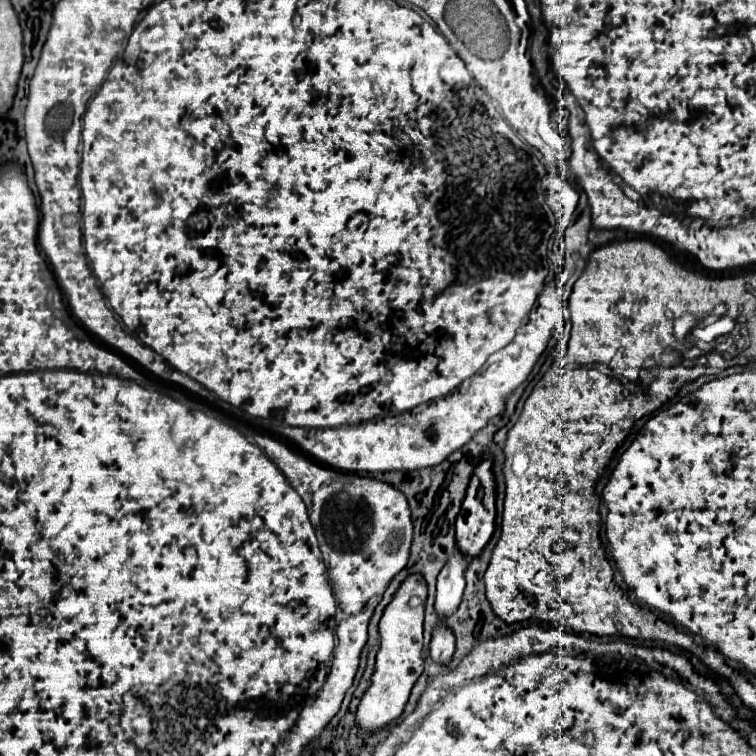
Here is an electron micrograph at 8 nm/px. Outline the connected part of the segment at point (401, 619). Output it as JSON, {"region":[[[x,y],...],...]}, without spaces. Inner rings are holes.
{"region":[[[410,575],[402,583],[402,587],[398,589],[398,593],[394,595],[392,603],[386,607],[380,619],[380,651],[376,657],[376,671],[372,675],[372,685],[364,693],[356,713],[358,727],[366,735],[382,729],[386,723],[402,715],[410,689],[424,671],[424,657],[422,657],[424,601],[426,601],[426,583],[422,581],[422,575]]]}

